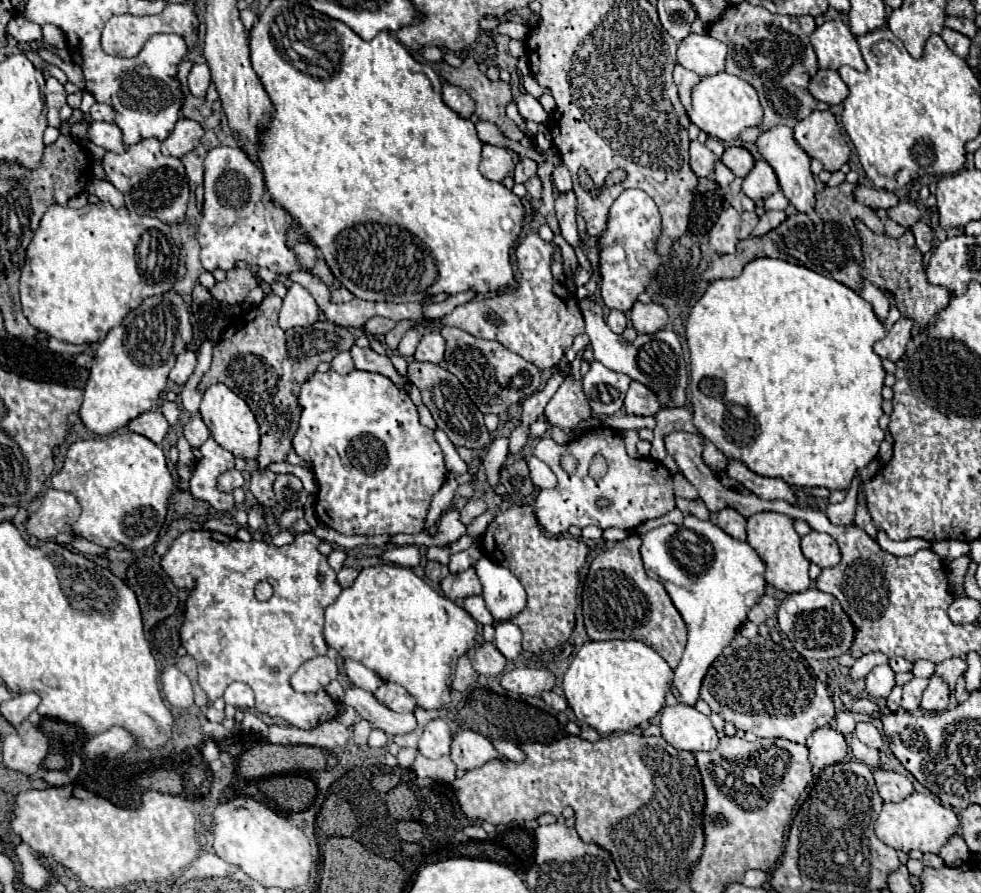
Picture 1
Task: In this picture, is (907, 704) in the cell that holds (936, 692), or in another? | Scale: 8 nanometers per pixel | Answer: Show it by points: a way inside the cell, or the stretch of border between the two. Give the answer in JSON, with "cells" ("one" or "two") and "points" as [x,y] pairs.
{"cells":"two","points":[[920,710],[919,701],[922,699],[922,694],[924,693],[924,690],[926,690],[927,685],[929,684],[929,679]]}

